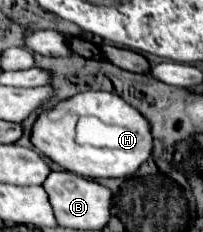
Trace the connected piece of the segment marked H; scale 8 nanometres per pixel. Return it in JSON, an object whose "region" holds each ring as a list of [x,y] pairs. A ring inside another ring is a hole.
{"region":[[[82,92],[74,98],[56,104],[52,110],[44,110],[32,130],[32,142],[34,146],[46,154],[50,160],[58,162],[64,170],[80,174],[84,178],[122,178],[130,176],[130,172],[136,172],[150,156],[152,156],[152,132],[150,122],[146,116],[142,116],[134,106],[126,104],[120,96],[110,92]],[[82,116],[96,116],[107,124],[107,144],[78,144],[76,142],[76,124]]]}

